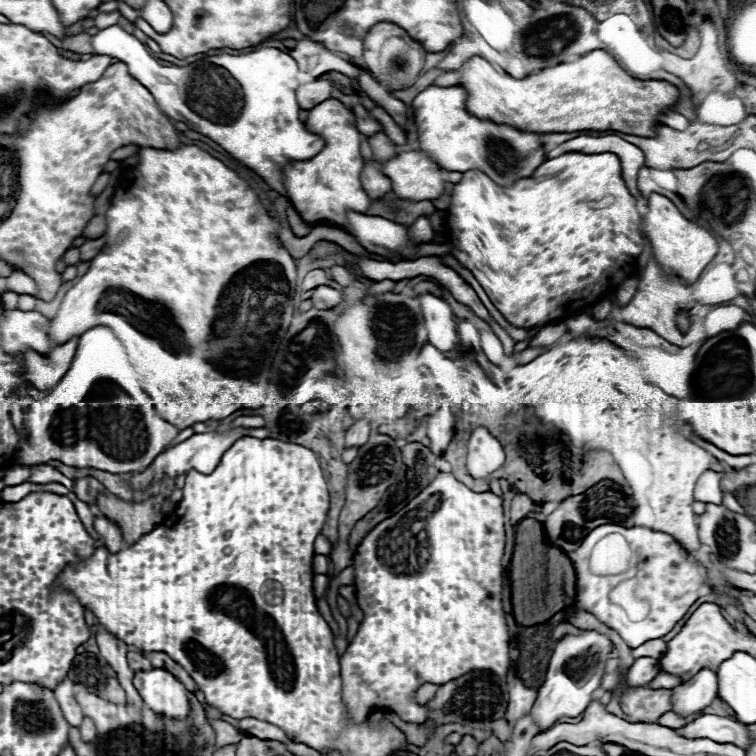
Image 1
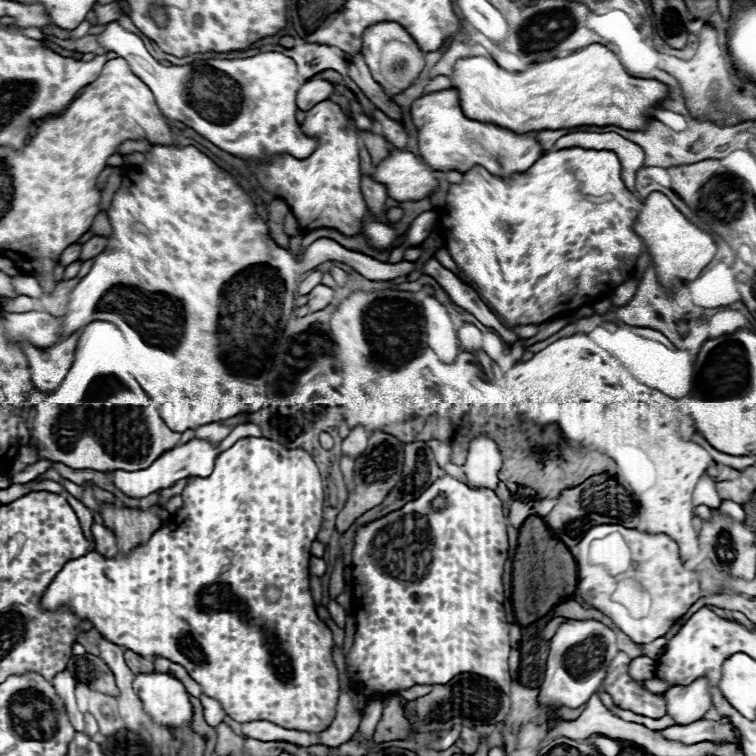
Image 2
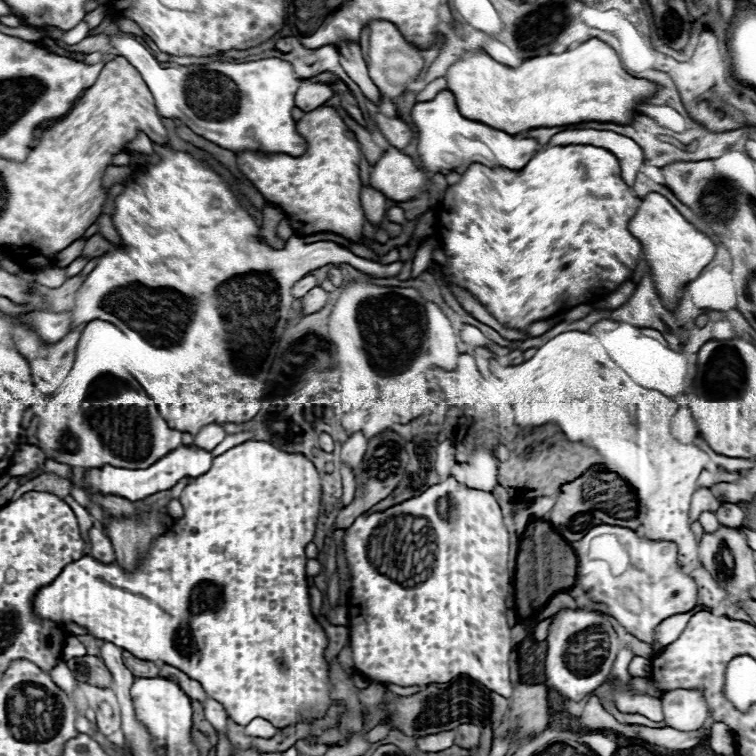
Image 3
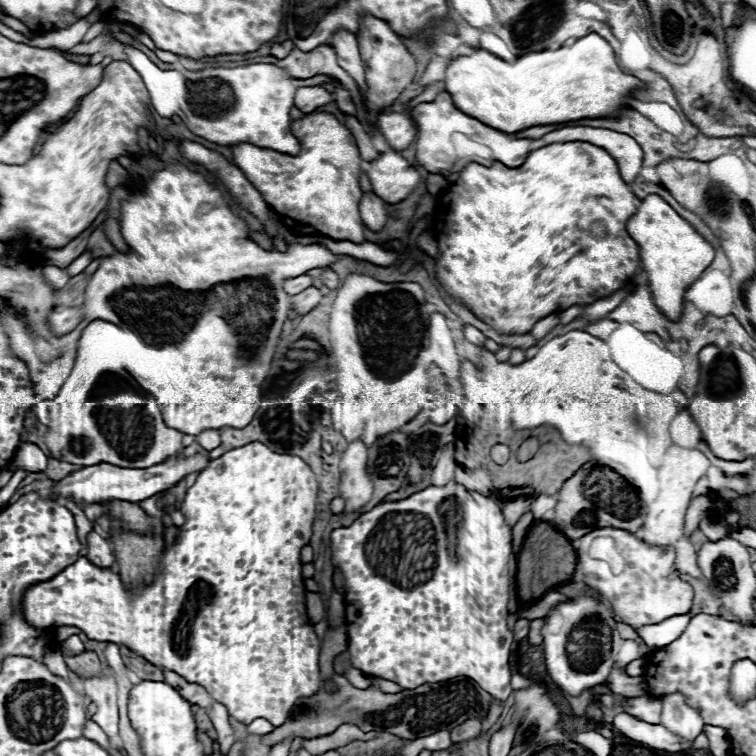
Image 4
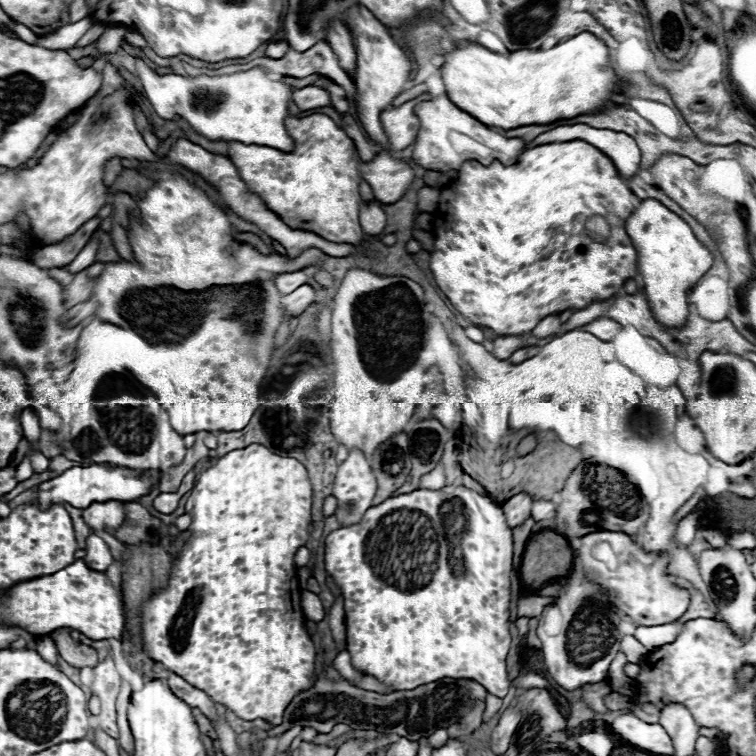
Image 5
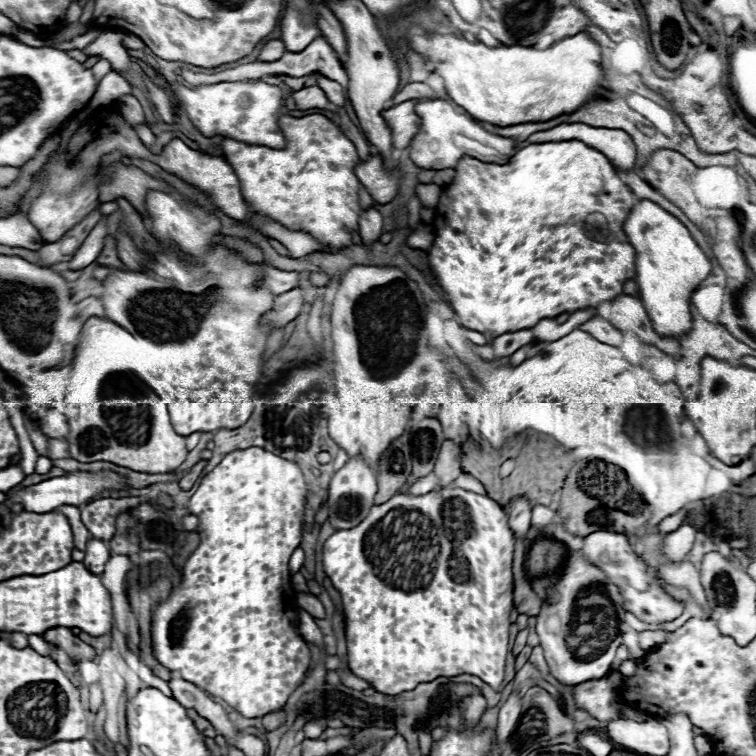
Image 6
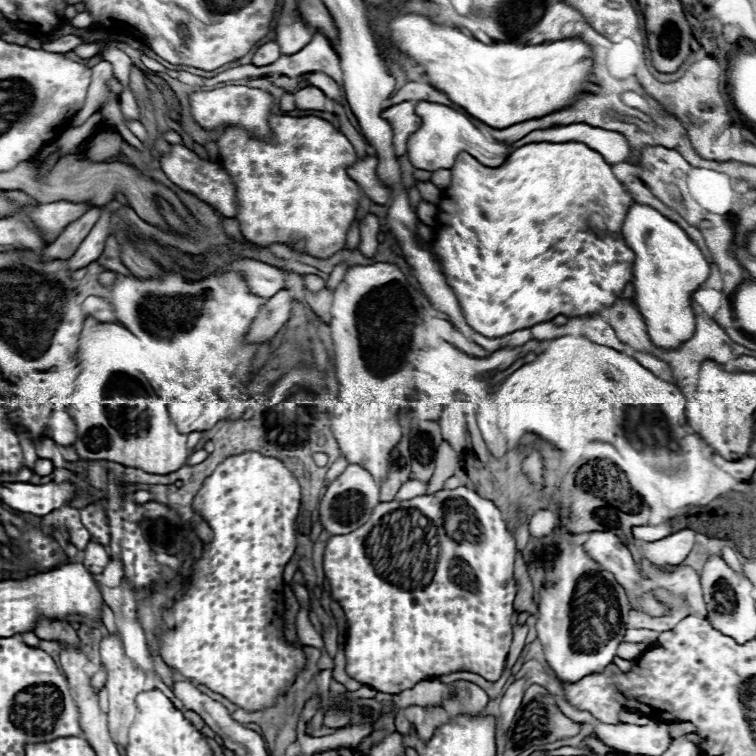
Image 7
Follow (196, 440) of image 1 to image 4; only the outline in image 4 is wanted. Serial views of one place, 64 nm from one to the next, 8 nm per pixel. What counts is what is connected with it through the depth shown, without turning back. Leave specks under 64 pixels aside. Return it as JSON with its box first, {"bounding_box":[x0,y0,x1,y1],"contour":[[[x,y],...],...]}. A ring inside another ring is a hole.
{"bounding_box":[56,454,210,502],"contour":[[[202,454],[194,456],[172,456],[156,466],[150,468],[120,468],[112,464],[96,464],[96,466],[84,466],[82,470],[72,472],[70,476],[62,478],[56,484],[56,492],[60,496],[72,498],[76,502],[104,502],[104,500],[126,500],[126,502],[140,502],[146,500],[158,492],[164,492],[172,488],[178,480],[182,480],[188,474],[202,472],[208,466],[210,458]]]}

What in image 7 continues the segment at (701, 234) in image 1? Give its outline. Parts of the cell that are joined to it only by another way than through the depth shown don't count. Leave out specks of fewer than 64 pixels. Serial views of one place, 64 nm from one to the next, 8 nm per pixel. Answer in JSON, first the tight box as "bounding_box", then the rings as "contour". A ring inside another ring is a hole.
{"bounding_box":[622,204,710,348],"contour":[[[634,204],[622,224],[622,236],[634,250],[634,302],[642,312],[650,338],[660,348],[678,348],[694,334],[692,292],[706,282],[710,264],[688,234],[648,204]]]}

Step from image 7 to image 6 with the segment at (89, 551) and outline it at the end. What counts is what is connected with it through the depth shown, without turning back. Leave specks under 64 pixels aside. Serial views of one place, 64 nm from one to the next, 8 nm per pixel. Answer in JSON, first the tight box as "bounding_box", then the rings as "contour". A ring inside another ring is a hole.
{"bounding_box":[82,538,110,574],"contour":[[[90,538],[86,546],[86,558],[82,560],[86,568],[94,574],[102,574],[108,560],[110,560],[110,548],[106,546],[106,542],[98,538]]]}

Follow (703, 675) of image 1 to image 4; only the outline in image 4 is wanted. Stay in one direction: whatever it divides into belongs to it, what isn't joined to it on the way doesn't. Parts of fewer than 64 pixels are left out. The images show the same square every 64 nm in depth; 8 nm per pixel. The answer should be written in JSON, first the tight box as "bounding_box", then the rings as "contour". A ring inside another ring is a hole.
{"bounding_box":[662,692,704,742],"contour":[[[680,692],[666,694],[662,700],[662,726],[670,728],[674,734],[682,736],[682,740],[694,742],[698,734],[704,730],[704,720],[700,716],[700,710],[690,706],[686,702],[686,696]]]}

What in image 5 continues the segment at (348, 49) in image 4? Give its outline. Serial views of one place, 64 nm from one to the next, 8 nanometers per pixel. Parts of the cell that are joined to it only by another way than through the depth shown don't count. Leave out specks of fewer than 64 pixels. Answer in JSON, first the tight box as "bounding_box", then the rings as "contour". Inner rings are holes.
{"bounding_box":[326,22,356,74],"contour":[[[332,22],[328,28],[328,38],[326,42],[332,46],[332,50],[338,54],[340,58],[340,66],[354,74],[356,72],[356,48],[354,48],[354,40],[350,30],[342,24],[342,22]]]}

